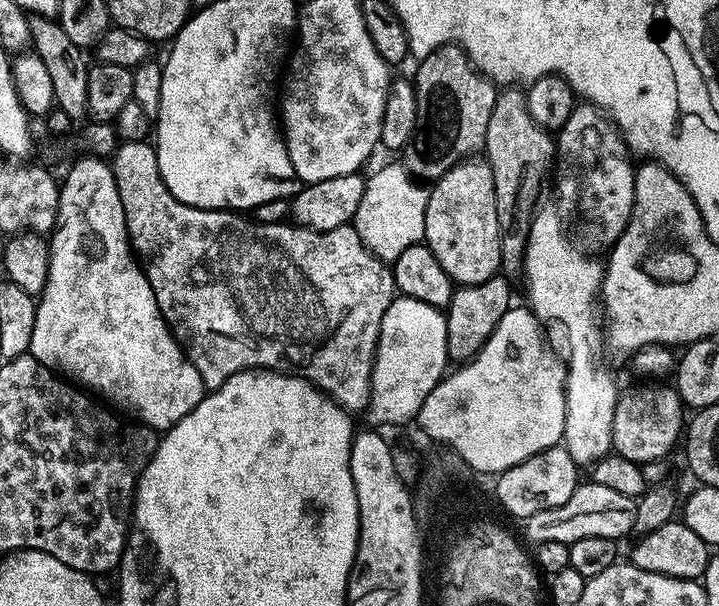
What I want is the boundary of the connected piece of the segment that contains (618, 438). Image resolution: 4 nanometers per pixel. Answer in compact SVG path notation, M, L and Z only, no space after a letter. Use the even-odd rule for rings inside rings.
M644 382L641 384L641 388L628 388L625 392L623 389L623 391L617 395L616 405L614 406L612 440L612 447L616 454L639 465L649 464L655 460L663 460L669 455L667 452L675 446L676 435L678 435L679 432L681 435L682 421L686 416L686 405L681 402L680 395L677 394L675 387L655 388L657 385L652 382Z

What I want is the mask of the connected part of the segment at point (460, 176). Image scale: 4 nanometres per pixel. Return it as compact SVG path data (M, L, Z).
M469 158L431 185L426 206L423 243L434 250L442 270L457 285L486 282L501 271L500 227L492 168L480 158Z

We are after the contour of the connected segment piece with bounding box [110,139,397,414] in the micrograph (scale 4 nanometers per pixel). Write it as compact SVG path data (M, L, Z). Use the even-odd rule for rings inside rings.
M147 139L125 140L117 143L115 152L110 157L114 182L118 186L118 198L122 198L122 210L128 227L128 238L132 251L138 257L146 278L154 290L154 298L158 298L160 312L164 316L172 336L186 350L188 361L202 374L205 389L211 390L222 386L226 378L239 372L247 372L254 368L263 368L270 372L287 372L309 380L315 388L325 392L330 399L339 404L345 412L357 414L369 407L372 399L372 367L376 365L376 347L380 341L382 314L390 306L397 295L396 283L392 277L391 267L376 257L365 246L362 238L358 238L356 229L351 224L343 224L334 230L315 232L309 228L301 228L292 222L282 224L263 224L249 218L236 210L217 210L215 208L195 208L189 204L178 202L174 194L166 186L162 174L158 170L156 149Z

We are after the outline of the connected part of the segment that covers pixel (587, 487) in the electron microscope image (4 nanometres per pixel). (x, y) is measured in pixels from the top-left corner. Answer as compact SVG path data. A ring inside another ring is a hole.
M584 482L574 490L574 494L570 494L570 502L562 502L562 506L542 510L527 517L523 521L524 532L532 539L533 545L546 542L562 542L569 545L578 542L578 538L610 538L619 541L620 536L633 531L635 513L636 506L632 498L618 494L607 486Z

